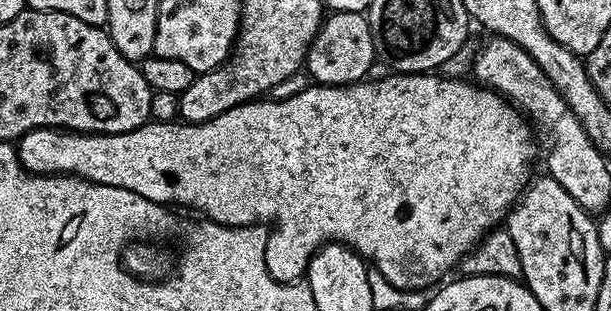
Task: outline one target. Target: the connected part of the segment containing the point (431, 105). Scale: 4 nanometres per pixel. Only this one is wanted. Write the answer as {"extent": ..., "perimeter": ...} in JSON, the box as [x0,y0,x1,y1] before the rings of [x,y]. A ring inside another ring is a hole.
{"extent":[16,73,539,291],"perimeter":[[[386,73],[381,78],[369,77],[360,83],[345,83],[341,87],[306,85],[302,91],[286,99],[254,99],[251,103],[235,105],[227,109],[227,113],[219,113],[219,117],[211,117],[211,121],[202,123],[150,121],[139,129],[118,135],[86,135],[79,131],[44,127],[21,136],[16,148],[21,164],[34,175],[77,175],[93,183],[115,185],[119,189],[139,193],[139,197],[150,199],[155,205],[178,203],[181,207],[194,207],[205,214],[206,220],[219,223],[222,227],[273,223],[273,231],[268,232],[269,240],[265,246],[265,264],[271,277],[282,285],[300,280],[308,272],[311,257],[320,247],[326,243],[344,243],[372,264],[391,285],[397,286],[399,290],[413,291],[432,288],[438,281],[444,280],[444,275],[452,267],[454,270],[461,260],[500,224],[497,222],[500,219],[502,222],[513,210],[531,182],[531,176],[534,174],[533,162],[536,159],[538,162],[539,159],[539,151],[537,155],[537,147],[533,144],[533,135],[535,136],[534,128],[527,122],[526,116],[505,96],[498,95],[488,87],[482,87],[464,78],[445,78],[440,73]]]}

